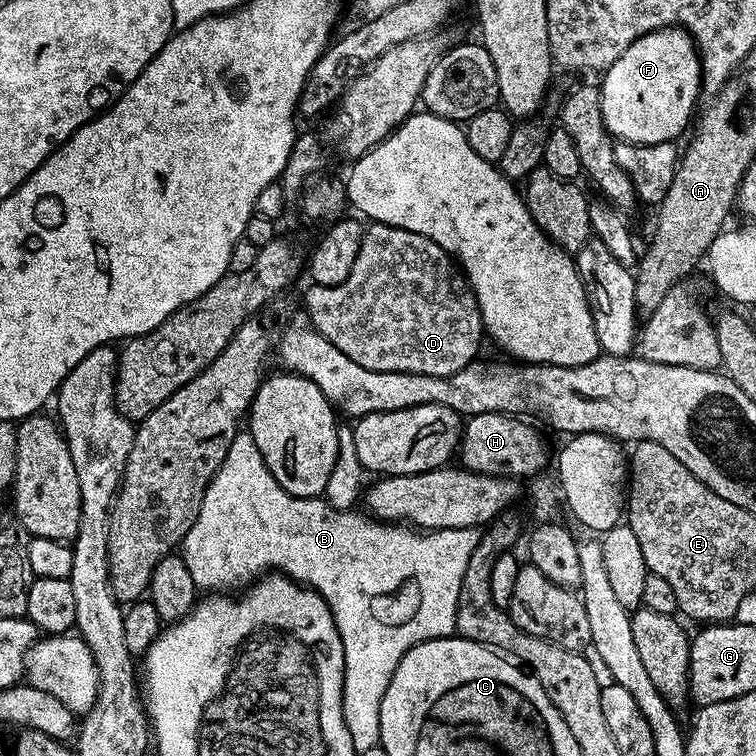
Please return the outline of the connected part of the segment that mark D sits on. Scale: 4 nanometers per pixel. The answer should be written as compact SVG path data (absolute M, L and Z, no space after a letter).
M375 222L369 223L364 229L362 246L358 250L358 258L354 258L354 266L350 266L350 274L346 282L335 284L334 286L322 286L321 284L312 284L309 292L304 296L306 315L316 327L346 358L358 362L358 366L366 366L366 370L375 372L409 372L410 374L424 374L426 376L449 376L458 370L462 370L467 364L473 363L477 359L476 351L480 348L480 339L485 339L486 333L484 323L480 317L480 307L476 301L476 295L472 293L472 288L461 269L457 267L451 256L443 252L437 244L430 242L422 234L414 234L410 230L402 230L394 226L386 226Z

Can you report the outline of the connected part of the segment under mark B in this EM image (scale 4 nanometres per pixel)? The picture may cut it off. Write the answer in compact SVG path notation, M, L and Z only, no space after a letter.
M237 431L234 442L230 442L230 450L226 450L226 458L222 466L214 474L214 478L208 484L206 494L202 498L202 506L198 510L198 518L194 518L194 526L184 536L182 555L186 562L186 570L190 570L190 578L194 578L197 589L209 588L212 594L220 594L223 588L243 589L251 585L257 578L263 577L271 570L276 574L283 574L289 580L295 580L306 588L313 588L330 606L334 622L338 626L338 634L344 651L344 689L342 690L342 714L346 722L346 730L350 730L352 745L357 754L362 750L370 750L380 743L380 711L382 710L382 698L386 694L386 686L390 686L394 670L400 665L402 657L408 655L408 651L416 645L427 640L442 640L451 637L456 630L456 607L458 606L458 590L462 586L462 574L466 574L466 562L470 562L470 554L474 554L474 546L478 546L481 529L479 527L466 529L438 529L436 531L417 530L403 523L389 523L375 519L363 511L353 510L339 512L330 507L323 498L311 496L310 498L298 498L290 495L270 474L266 462L260 457L258 446L254 442L251 431Z

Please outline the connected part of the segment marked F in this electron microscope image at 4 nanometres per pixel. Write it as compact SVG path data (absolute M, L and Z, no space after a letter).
M659 28L638 38L607 68L602 79L598 84L602 122L609 136L626 144L679 141L688 119L690 124L697 111L696 99L702 96L700 54L684 28Z

